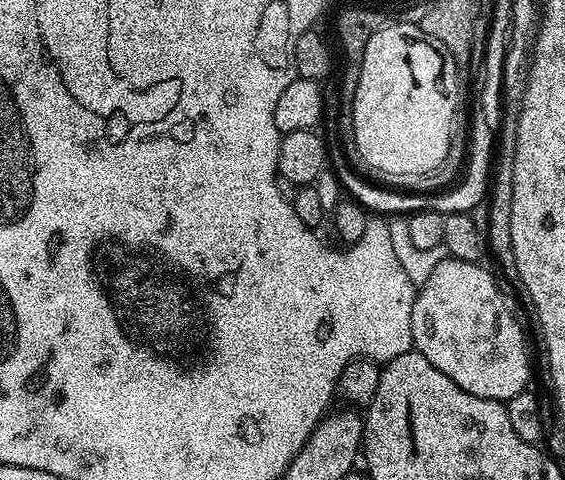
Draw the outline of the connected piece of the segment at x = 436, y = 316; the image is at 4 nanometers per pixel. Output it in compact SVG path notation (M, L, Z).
M448 256L442 257L442 262L434 268L429 274L429 279L425 283L420 283L419 289L416 291L413 307L407 316L407 334L413 337L412 345L418 354L427 356L427 360L431 360L431 364L435 364L435 368L439 368L439 372L443 372L443 376L447 376L451 380L455 380L455 384L459 384L459 388L463 388L463 392L471 392L471 396L479 396L480 398L490 398L496 402L506 403L511 396L522 394L530 385L529 383L529 350L525 347L525 334L521 331L521 326L517 323L515 315L509 311L509 306L505 303L505 298L501 295L501 290L497 287L497 282L493 279L493 274L489 270L484 270L484 265L475 262L464 262L458 258Z

